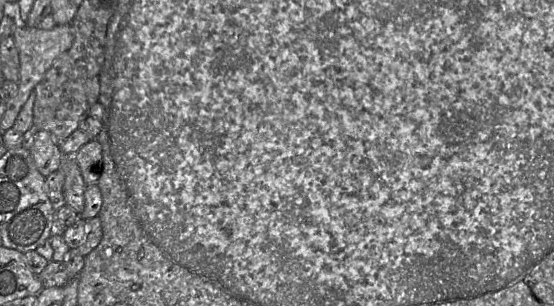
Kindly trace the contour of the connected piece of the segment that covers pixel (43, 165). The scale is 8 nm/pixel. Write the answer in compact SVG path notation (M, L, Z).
M38 131L30 151L37 169L44 177L47 178L51 173L61 169L63 154L48 131Z

